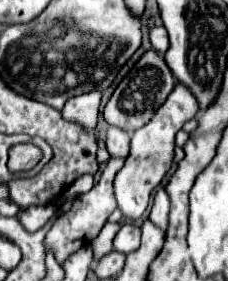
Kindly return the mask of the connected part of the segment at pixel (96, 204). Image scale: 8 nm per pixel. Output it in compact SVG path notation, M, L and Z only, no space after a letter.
M109 158L107 164L105 164L105 170L101 172L101 178L99 182L83 196L79 196L75 202L73 202L73 208L65 214L61 214L57 218L57 224L51 226L49 230L49 236L45 238L45 244L51 246L55 250L55 258L57 262L63 262L67 256L71 256L73 252L77 252L79 248L87 246L99 232L101 228L105 226L109 214L117 208L115 204L115 196L113 196L113 178L115 174L119 172L119 168L123 166L125 158Z

